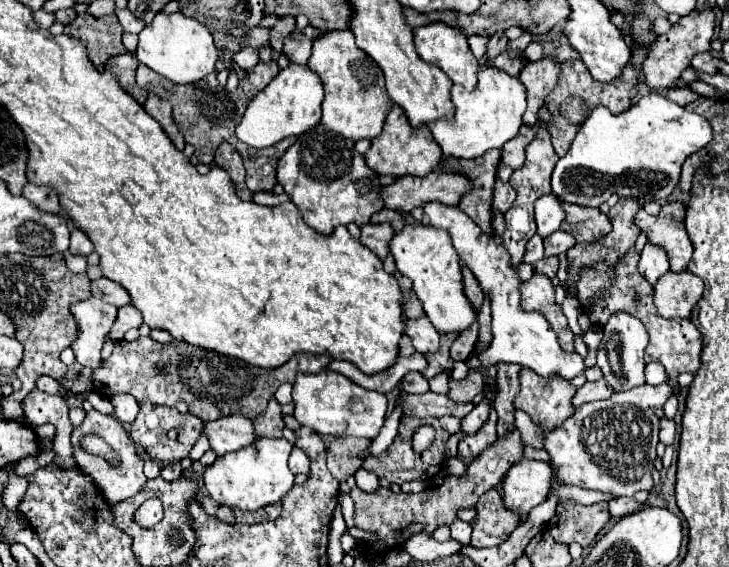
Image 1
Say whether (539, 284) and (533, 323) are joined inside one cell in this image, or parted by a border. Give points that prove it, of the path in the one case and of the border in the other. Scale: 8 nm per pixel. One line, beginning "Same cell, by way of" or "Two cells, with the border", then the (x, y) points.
Two cells, with the border (522, 281), (519, 286), (521, 308), (526, 311), (542, 314), (549, 321), (550, 327), (553, 327), (553, 330), (557, 333), (559, 344), (564, 349)

